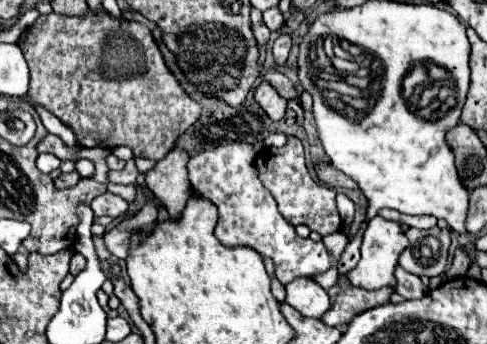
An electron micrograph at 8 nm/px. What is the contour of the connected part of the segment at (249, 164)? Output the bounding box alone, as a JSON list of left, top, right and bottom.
[188,144,332,284]

